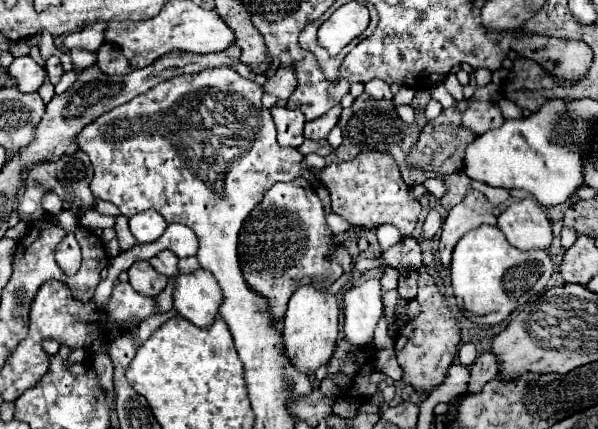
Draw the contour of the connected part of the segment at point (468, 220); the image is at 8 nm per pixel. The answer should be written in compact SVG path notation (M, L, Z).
M472 190L458 206L454 206L448 212L448 218L442 224L440 244L438 244L438 260L444 268L450 266L452 250L456 242L472 228L478 228L482 224L496 226L496 216L492 212L492 204L480 194L478 190Z

